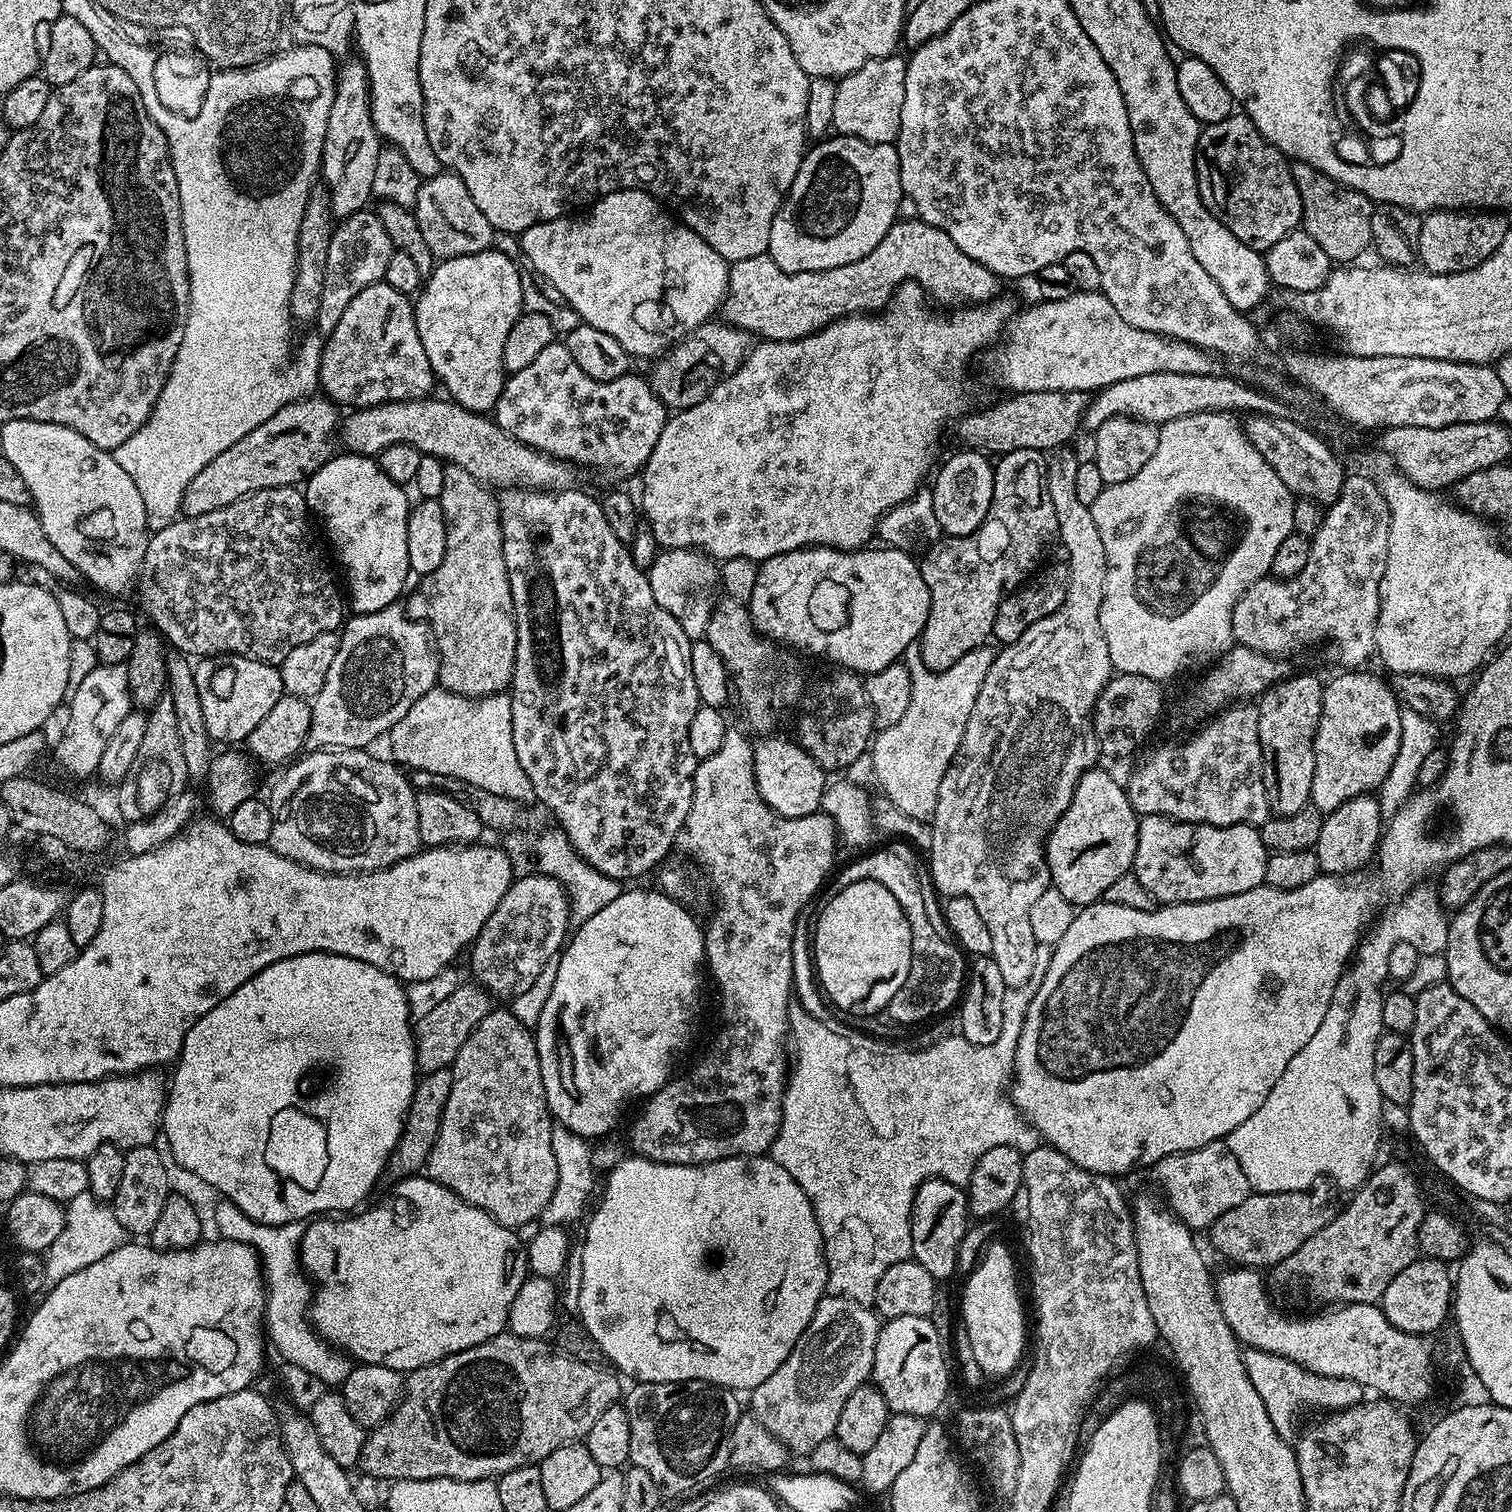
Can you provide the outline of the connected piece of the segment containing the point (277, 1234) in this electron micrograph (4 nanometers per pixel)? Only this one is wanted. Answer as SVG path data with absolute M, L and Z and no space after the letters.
M221 1199L219 1203L216 1208L216 1228L220 1232L217 1233L225 1240L249 1244L262 1261L266 1293L264 1324L271 1347L273 1344L277 1354L286 1363L293 1364L293 1369L314 1374L326 1386L343 1385L354 1366L353 1361L343 1351L333 1348L329 1341L321 1339L308 1317L314 1288L300 1262L300 1238L304 1234L305 1225L300 1222L279 1226L259 1224L246 1218L246 1214L242 1214L234 1202Z

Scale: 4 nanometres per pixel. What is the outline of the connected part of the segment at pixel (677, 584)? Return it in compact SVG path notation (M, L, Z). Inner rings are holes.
M665 548L656 553L653 564L646 571L658 606L682 626L689 641L701 639L718 599L720 570L717 561L699 548Z

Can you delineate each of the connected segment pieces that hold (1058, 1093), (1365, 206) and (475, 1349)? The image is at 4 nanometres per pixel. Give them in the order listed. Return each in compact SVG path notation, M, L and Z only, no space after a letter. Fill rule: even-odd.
M1331 874L1315 876L1310 882L1306 882L1297 888L1261 886L1254 890L1246 890L1242 894L1234 894L1217 900L1203 900L1193 904L1165 904L1153 908L1150 912L1130 910L1130 906L1114 906L1103 902L1081 907L1076 913L1074 922L1070 922L1070 930L1066 930L1066 934L1062 934L1060 941L1051 949L1052 957L1048 960L1048 969L1046 967L1043 969L1040 981L1035 986L1034 998L1026 1010L1026 1016L1022 1022L1022 1034L1018 1038L1016 1067L1010 1085L1012 1103L1015 1104L1016 1109L1024 1116L1024 1119L1039 1132L1040 1139L1045 1145L1057 1148L1062 1154L1066 1154L1066 1158L1070 1158L1070 1162L1074 1162L1082 1170L1092 1172L1096 1176L1120 1178L1123 1172L1132 1172L1135 1168L1146 1167L1147 1164L1148 1167L1154 1166L1159 1160L1172 1156L1175 1152L1198 1150L1215 1140L1224 1140L1238 1126L1242 1126L1242 1122L1246 1122L1246 1118L1253 1116L1258 1110L1258 1106L1262 1106L1262 1102L1266 1102L1270 1090L1274 1090L1274 1082L1278 1082L1278 1078L1282 1078L1282 1070L1286 1070L1286 1066L1290 1066L1290 1058L1294 1058L1294 1054L1298 1054L1298 1050L1302 1050L1302 1046L1306 1046L1306 1042L1310 1042L1312 1035L1318 1034L1318 1026L1322 1026L1322 1018L1326 1018L1330 998L1334 998L1334 986L1338 986L1340 975L1348 967L1352 959L1352 953L1355 952L1357 944L1360 943L1370 921L1373 919L1373 916L1371 916L1371 886L1359 884L1356 878L1341 878Z
M1301 160L1292 164L1292 177L1294 178L1294 186L1298 186L1298 194L1302 198L1303 231L1308 232L1310 238L1314 238L1314 242L1318 242L1318 246L1322 246L1322 250L1326 250L1326 254L1332 261L1359 261L1356 259L1364 251L1369 251L1372 248L1372 231L1370 230L1370 218L1374 207L1372 199L1358 190L1334 182L1334 178L1322 174L1322 170L1314 170L1314 166Z
M505 1330L500 1333L499 1336L490 1338L486 1342L482 1342L478 1346L470 1346L470 1350L462 1350L458 1354L450 1354L446 1358L442 1358L438 1362L433 1364L427 1364L422 1366L418 1370L407 1373L404 1381L404 1395L399 1404L397 1404L395 1410L387 1416L377 1428L371 1429L365 1435L364 1445L362 1446L362 1454L360 1455L360 1462L358 1465L359 1471L364 1471L366 1475L373 1476L376 1480L388 1480L387 1482L395 1482L397 1480L433 1480L434 1478L450 1478L451 1480L491 1480L493 1478L499 1478L502 1474L506 1474L510 1470L518 1470L518 1466L526 1466L527 1464L534 1464L539 1466L546 1458L546 1454L554 1454L554 1450L558 1450L558 1446L566 1446L567 1444L574 1444L583 1441L588 1435L590 1426L594 1426L594 1422L602 1414L602 1410L606 1410L611 1404L617 1403L622 1396L622 1388L620 1392L620 1380L621 1377L617 1375L615 1371L609 1370L607 1367L600 1368L599 1363L587 1364L586 1362L578 1362L574 1358L564 1356L561 1352L556 1351L555 1347L547 1339L536 1339L534 1337L518 1337L509 1330Z

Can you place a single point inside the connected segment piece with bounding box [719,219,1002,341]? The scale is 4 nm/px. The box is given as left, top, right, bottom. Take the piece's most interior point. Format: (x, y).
(763, 300)

